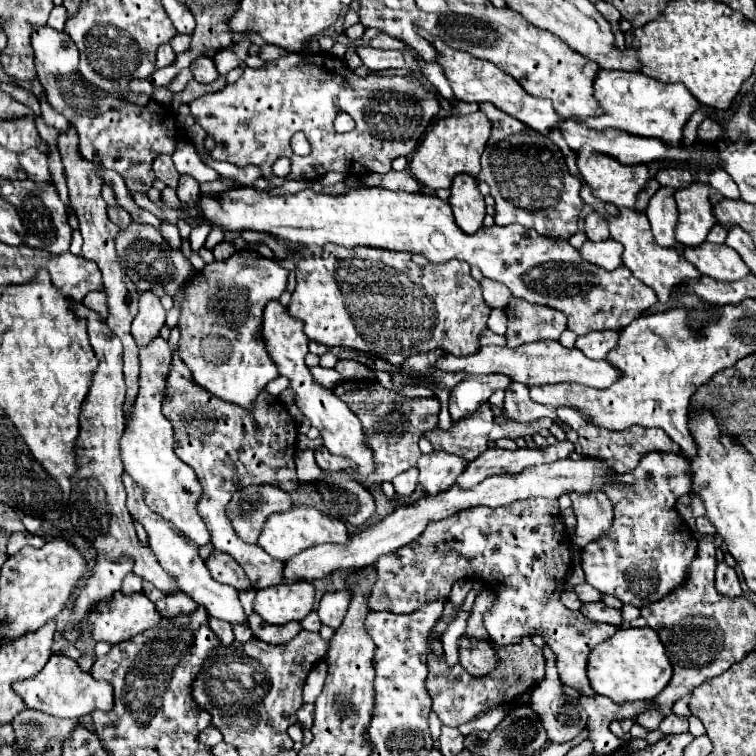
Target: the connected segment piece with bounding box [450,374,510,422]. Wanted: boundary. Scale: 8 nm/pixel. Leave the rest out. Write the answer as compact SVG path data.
M500 374L466 376L452 390L452 408L450 408L452 422L458 422L464 416L470 416L474 410L478 410L480 404L488 402L488 398L496 390L500 390L500 388L506 390L508 386L510 386L510 380L502 378Z

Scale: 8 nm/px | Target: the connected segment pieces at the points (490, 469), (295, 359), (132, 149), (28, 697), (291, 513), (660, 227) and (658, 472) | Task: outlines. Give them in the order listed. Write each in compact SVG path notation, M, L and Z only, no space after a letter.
M562 440L546 448L516 448L516 450L492 448L480 454L476 460L472 460L466 474L462 474L456 484L476 486L488 476L518 474L528 466L548 464L560 458L568 458L572 450L574 450L574 444L570 440Z
M268 302L266 310L264 310L262 332L264 332L266 348L278 366L278 372L290 380L288 388L292 388L292 392L294 392L294 404L310 420L310 424L320 430L324 446L332 454L354 458L354 462L358 462L358 472L364 480L366 474L370 474L370 470L374 470L374 466L372 466L374 462L372 462L370 450L364 446L364 434L362 434L360 420L352 414L352 410L340 398L334 396L332 390L314 382L314 378L304 362L304 358L308 354L308 338L302 330L302 322L298 322L296 318L290 318L290 314L286 312L286 308L280 302Z
M42 26L42 30L34 30L32 48L36 54L38 80L46 92L46 100L70 122L70 126L76 128L82 158L108 170L116 170L122 174L130 192L146 194L156 180L152 162L160 154L174 154L176 150L176 138L180 136L176 120L166 120L170 114L156 100L150 100L146 106L136 106L86 82L78 74L78 48L66 32Z
M52 654L48 664L40 674L28 680L18 680L14 682L14 692L24 700L24 704L32 710L40 710L44 714L56 716L56 718L72 718L80 720L86 714L92 714L94 710L112 710L114 706L114 694L112 686L106 680L94 680L88 672L82 672L78 662Z
M292 506L286 512L278 512L278 514L270 514L262 534L258 538L258 544L274 558L282 558L282 560L290 560L292 556L300 554L306 548L312 548L316 544L326 544L326 542L336 542L336 544L344 544L348 542L348 530L346 524L338 518L332 518L328 514L322 514L320 510L312 508L312 506Z
M660 186L660 190L652 196L646 208L646 216L652 224L654 238L660 246L678 246L674 242L674 226L678 222L674 192L676 190L672 186Z
M648 452L632 472L616 474L616 480L626 484L626 488L616 488L610 482L604 486L604 492L614 506L612 528L604 536L582 548L582 570L586 572L586 582L598 588L602 594L612 594L624 604L642 608L680 588L686 582L690 562L698 554L698 542L694 540L686 520L678 514L674 502L682 494L690 492L690 474L682 456L668 452Z

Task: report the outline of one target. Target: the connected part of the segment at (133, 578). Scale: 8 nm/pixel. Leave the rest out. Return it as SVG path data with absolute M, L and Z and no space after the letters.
M128 574L122 582L122 588L120 588L122 594L134 594L134 592L142 592L142 578L138 578L136 574Z

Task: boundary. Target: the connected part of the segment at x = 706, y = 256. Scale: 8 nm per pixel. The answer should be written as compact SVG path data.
M702 242L696 248L684 248L686 260L694 264L702 274L716 280L740 280L750 274L750 268L742 262L740 254L726 244Z

